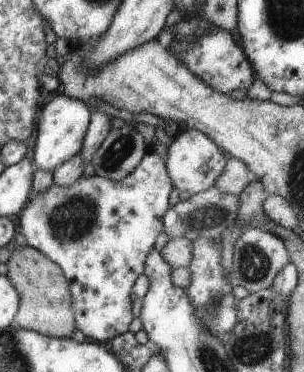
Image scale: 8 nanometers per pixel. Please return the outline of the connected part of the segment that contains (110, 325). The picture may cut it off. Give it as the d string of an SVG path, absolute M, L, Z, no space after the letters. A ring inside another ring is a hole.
M150 149L140 160L137 168L123 178L123 180L112 181L95 175L91 178L81 177L79 181L68 187L62 187L55 183L50 187L49 192L32 197L30 203L22 212L20 222L21 230L26 236L29 246L37 247L39 250L42 250L46 255L49 255L55 262L58 262L63 267L64 274L67 276L68 282L71 285L72 306L75 308L76 313L76 330L80 330L87 338L91 338L91 340L109 344L113 338L130 330L132 320L134 319L131 312L131 288L133 288L133 284L135 284L135 280L139 278L139 275L143 273L145 258L147 258L149 252L154 249L153 244L155 244L157 236L163 232L163 214L167 213L170 209L169 194L171 194L171 190L173 190L174 186L172 184L172 178L169 178L170 174L167 174L167 171L168 168L165 168L163 158L161 158L157 152L153 152Z

